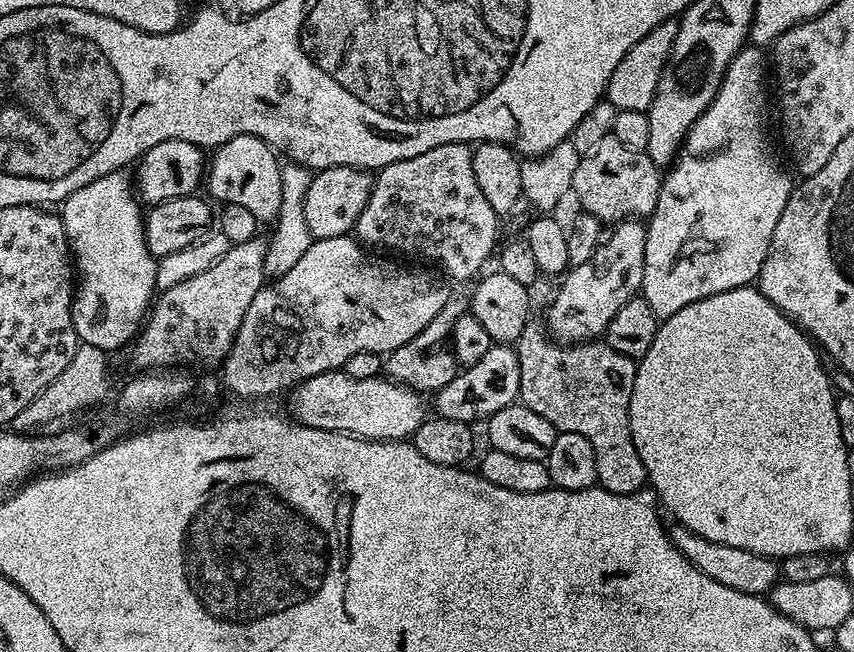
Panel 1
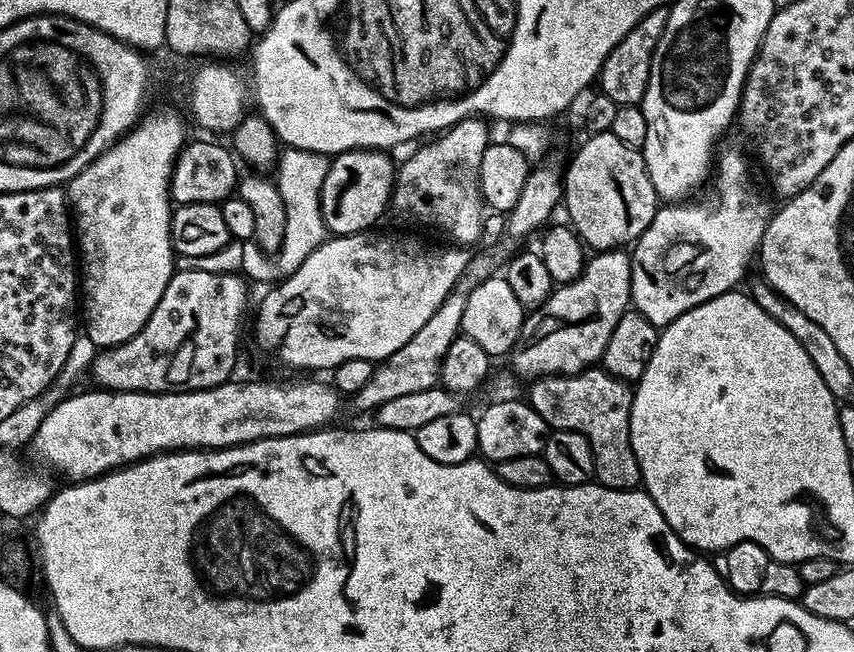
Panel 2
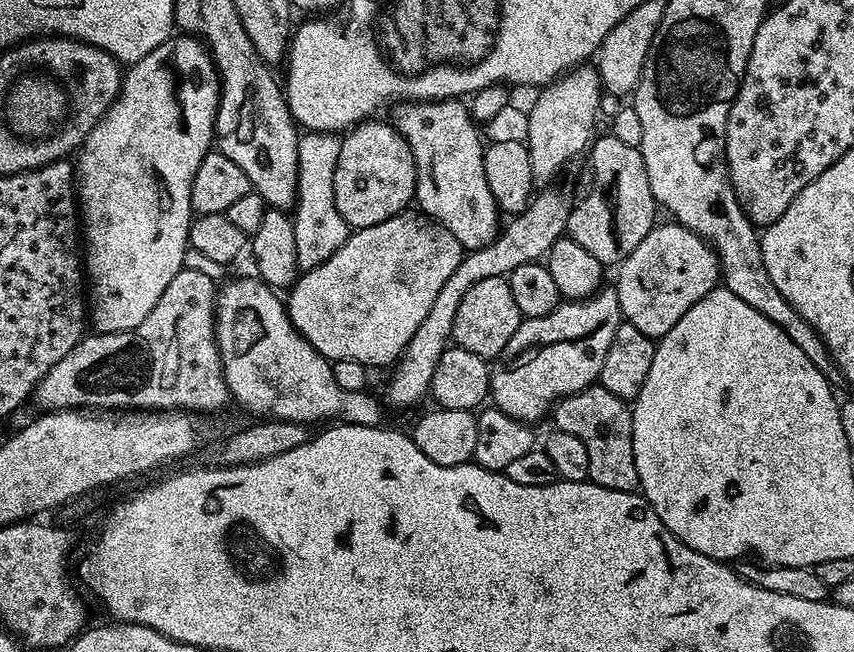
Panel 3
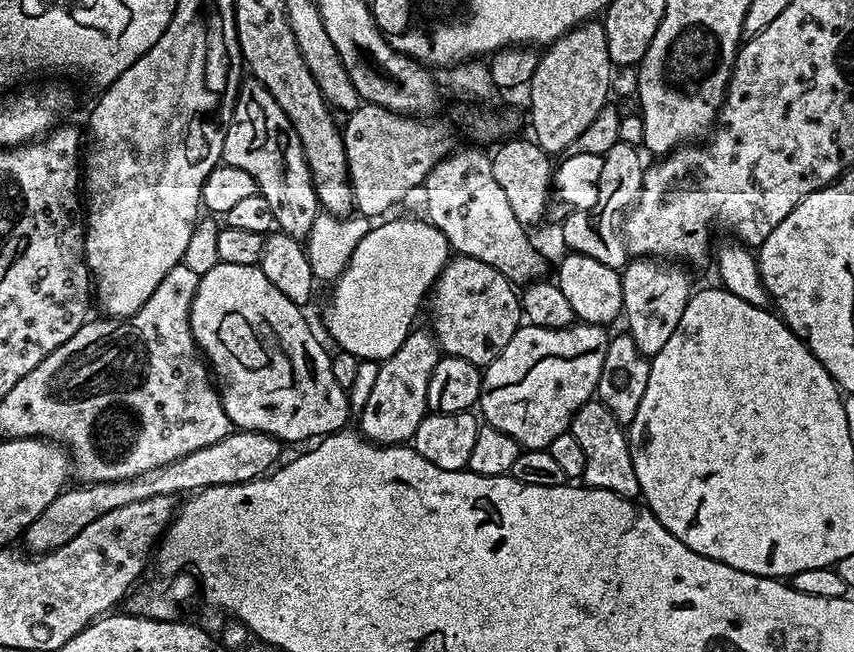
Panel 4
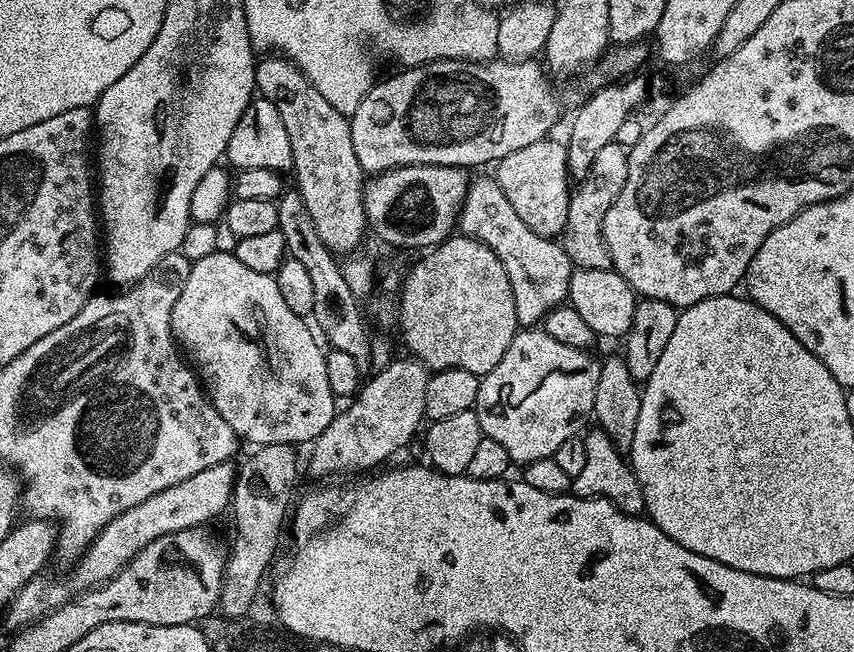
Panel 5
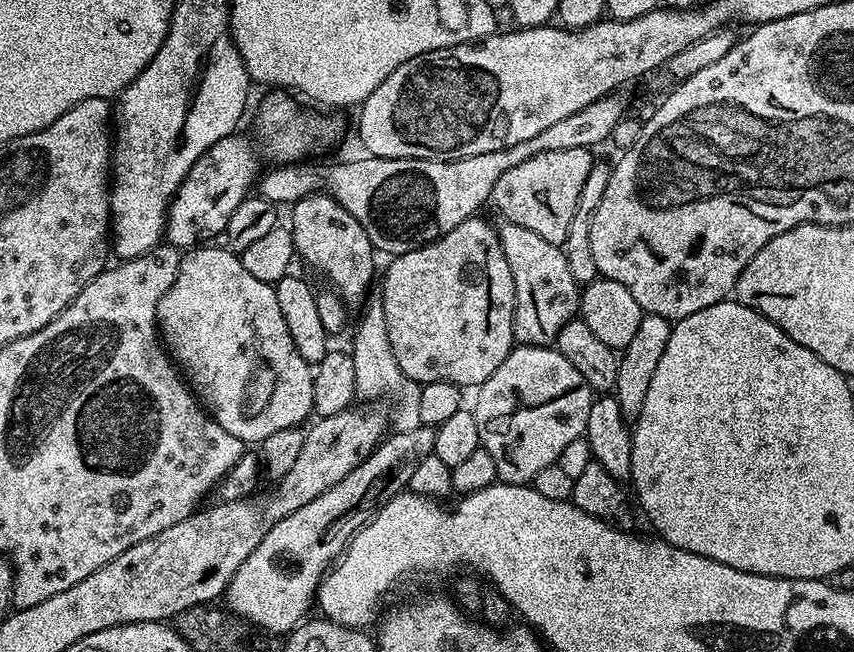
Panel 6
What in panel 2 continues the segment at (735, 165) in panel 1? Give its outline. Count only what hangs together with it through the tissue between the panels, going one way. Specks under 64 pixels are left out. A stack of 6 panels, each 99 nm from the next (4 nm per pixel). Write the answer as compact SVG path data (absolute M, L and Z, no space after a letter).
M736 148L722 152L714 164L716 192L710 193L708 200L700 200L697 204L668 202L657 207L654 222L650 222L647 230L631 245L631 307L658 330L667 328L670 322L686 314L686 310L694 310L694 306L702 306L702 302L710 302L710 298L718 298L718 294L733 291L739 285L736 283L747 274L748 267L751 264L753 267L754 257L760 251L762 234L774 211L773 205L768 205L767 198L752 185L752 176L748 173L743 154Z

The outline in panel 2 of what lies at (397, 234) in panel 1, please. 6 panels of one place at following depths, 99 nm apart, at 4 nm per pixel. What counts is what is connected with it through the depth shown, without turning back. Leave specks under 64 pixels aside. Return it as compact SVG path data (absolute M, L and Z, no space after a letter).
M471 116L421 143L421 148L396 169L391 215L408 224L429 228L456 246L478 243L484 232L486 213L484 197L480 195L480 167L482 154L490 143L488 127L487 119Z

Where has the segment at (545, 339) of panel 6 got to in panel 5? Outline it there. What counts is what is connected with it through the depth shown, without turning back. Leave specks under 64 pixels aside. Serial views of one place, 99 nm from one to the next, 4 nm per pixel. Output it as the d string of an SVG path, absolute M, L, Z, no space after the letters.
M491 175L471 181L468 193L460 204L458 228L463 235L482 242L502 262L506 278L510 278L510 290L514 294L514 314L517 325L536 326L544 321L555 308L568 300L572 263L563 243L539 236L518 218L514 206L506 202L506 194Z

